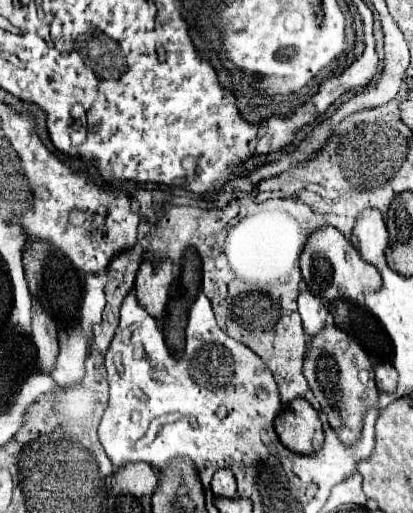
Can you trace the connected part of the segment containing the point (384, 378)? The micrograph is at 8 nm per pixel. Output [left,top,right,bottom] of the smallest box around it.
[375,362,397,392]

